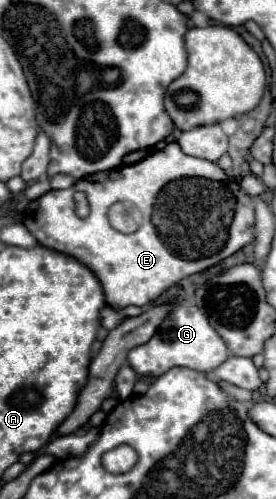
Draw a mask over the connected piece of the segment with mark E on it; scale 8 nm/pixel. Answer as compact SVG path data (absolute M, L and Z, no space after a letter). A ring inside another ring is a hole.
M170 142L166 148L152 152L136 164L90 174L66 190L50 190L44 196L32 200L24 212L24 226L42 246L70 254L84 262L84 266L88 266L98 276L108 306L122 310L126 306L144 306L154 302L182 278L204 272L250 244L254 240L254 202L216 162L192 158L184 154L176 142ZM74 192L86 194L90 206L90 214L86 218L76 216ZM114 202L132 202L142 212L144 224L132 234L114 230L108 224L108 208Z

